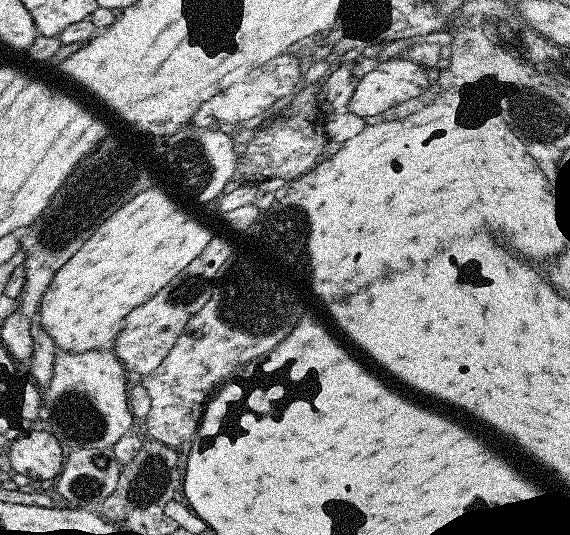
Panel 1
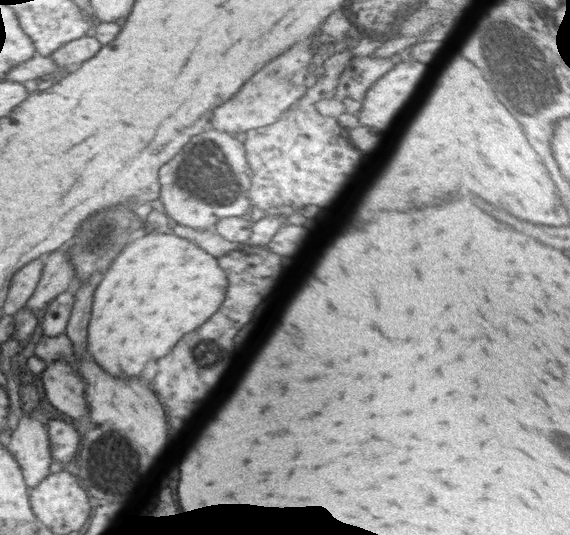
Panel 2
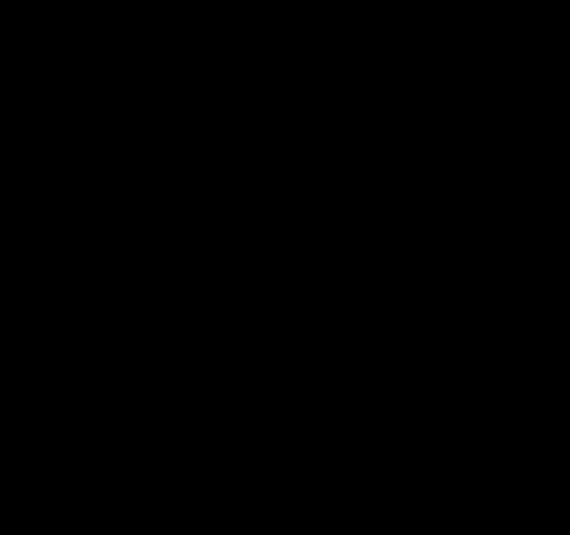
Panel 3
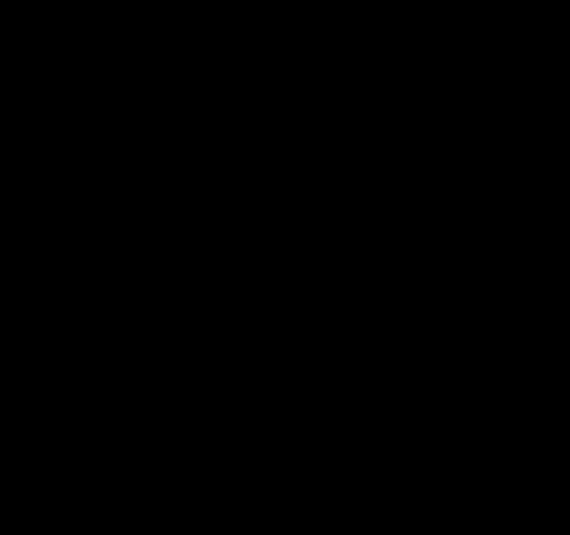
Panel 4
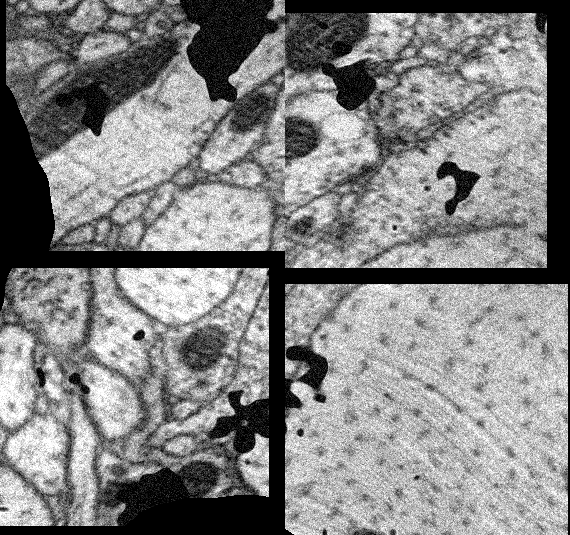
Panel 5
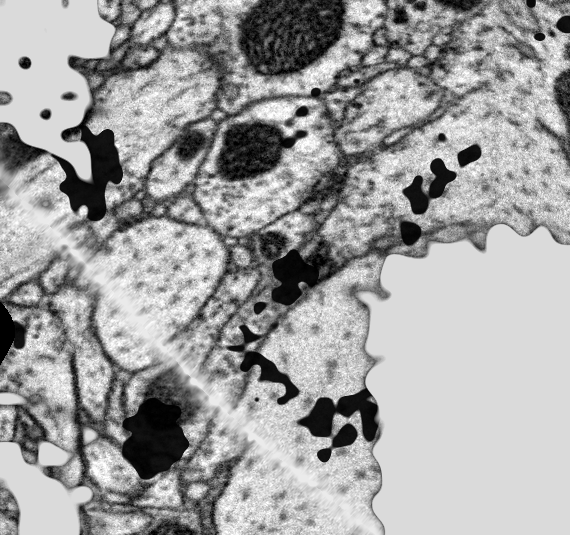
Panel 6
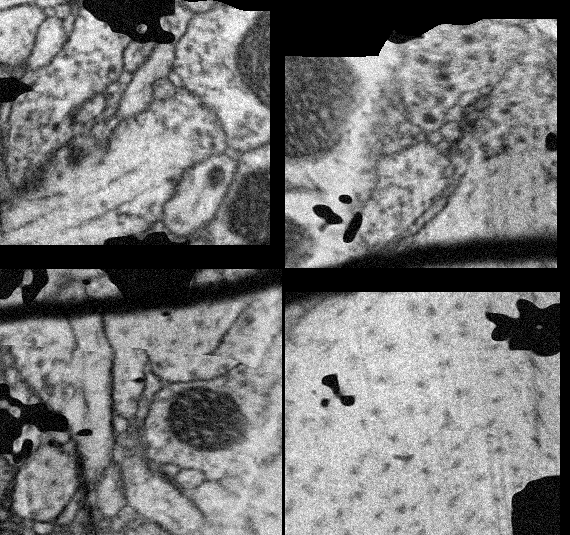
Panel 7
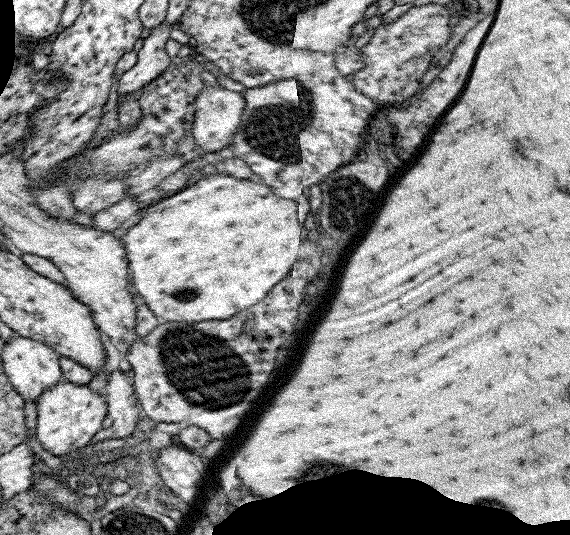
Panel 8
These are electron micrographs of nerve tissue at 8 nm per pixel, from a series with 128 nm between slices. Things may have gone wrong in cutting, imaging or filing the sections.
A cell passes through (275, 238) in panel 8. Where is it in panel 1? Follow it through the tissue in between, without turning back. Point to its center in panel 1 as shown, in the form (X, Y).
(138, 250)

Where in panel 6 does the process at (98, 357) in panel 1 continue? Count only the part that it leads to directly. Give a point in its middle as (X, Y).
(94, 375)

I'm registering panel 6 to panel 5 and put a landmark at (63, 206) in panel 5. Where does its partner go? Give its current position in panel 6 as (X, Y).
(3, 267)

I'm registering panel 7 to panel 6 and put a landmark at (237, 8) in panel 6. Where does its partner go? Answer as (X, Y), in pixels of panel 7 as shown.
(239, 38)

